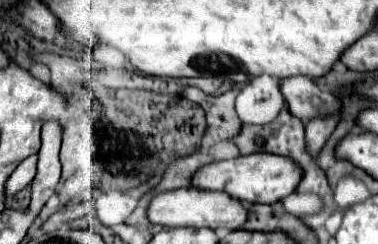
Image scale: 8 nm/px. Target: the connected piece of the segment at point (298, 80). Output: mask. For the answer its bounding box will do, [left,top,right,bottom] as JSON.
[281,76,341,122]

